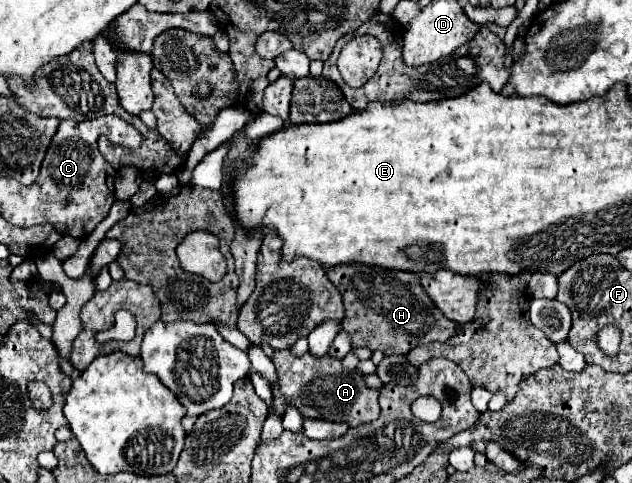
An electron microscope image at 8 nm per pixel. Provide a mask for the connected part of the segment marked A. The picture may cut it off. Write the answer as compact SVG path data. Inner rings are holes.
M288 349L274 351L272 363L276 367L276 383L272 385L272 413L284 415L286 405L296 407L304 419L344 421L350 427L374 421L380 417L378 389L370 389L364 381L364 373L358 369L342 367L342 359L332 355L314 357L310 351L302 357L292 355Z

